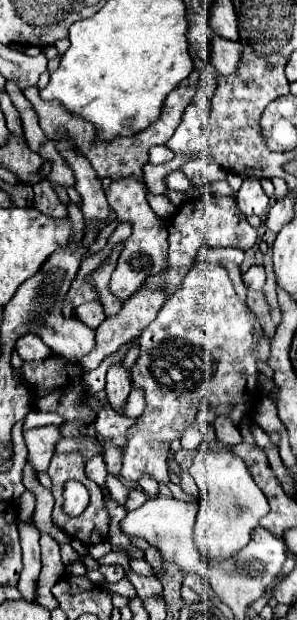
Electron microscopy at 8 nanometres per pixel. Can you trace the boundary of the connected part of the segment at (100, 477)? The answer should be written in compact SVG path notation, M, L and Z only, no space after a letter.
M96 455L92 459L86 459L86 477L98 483L102 489L106 487L106 463L102 455Z

